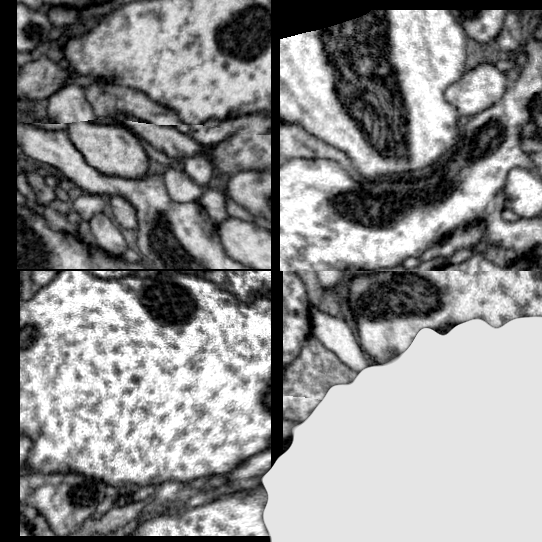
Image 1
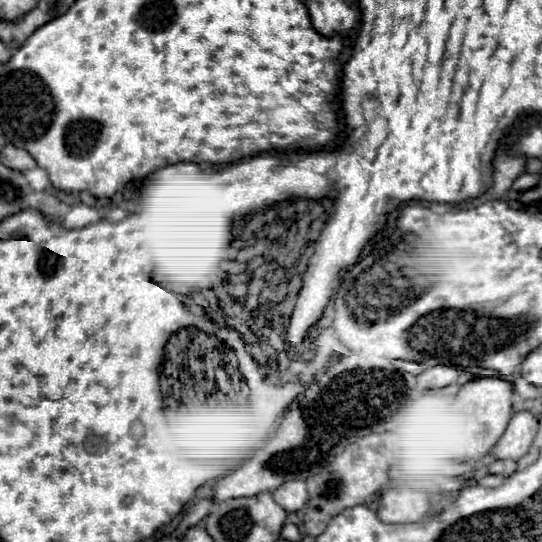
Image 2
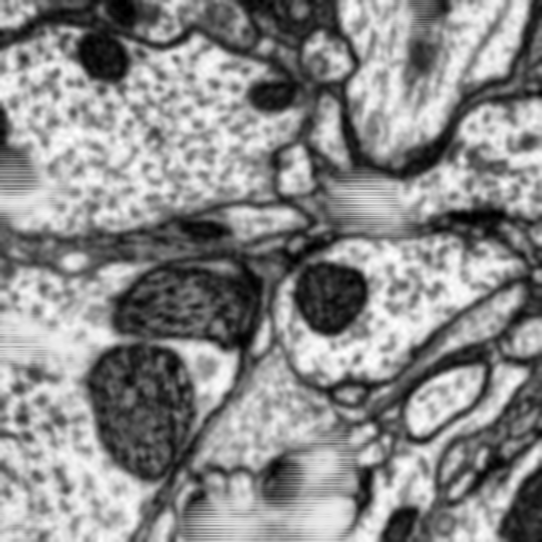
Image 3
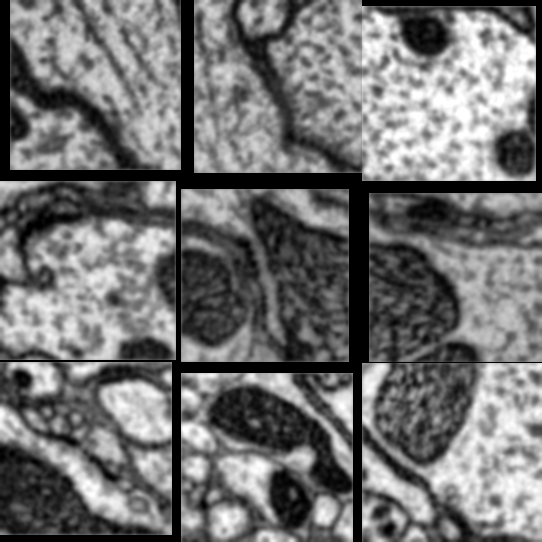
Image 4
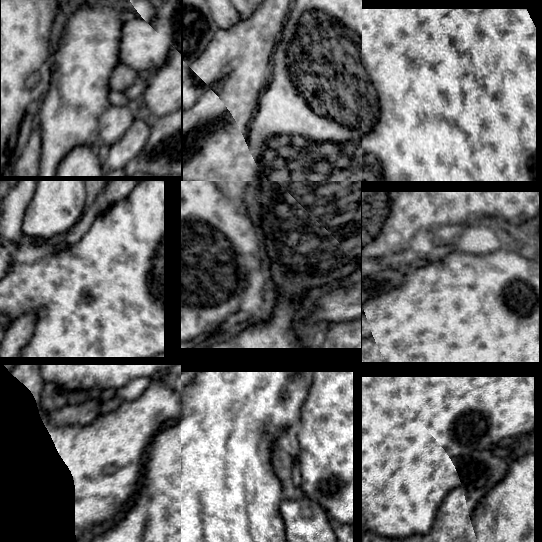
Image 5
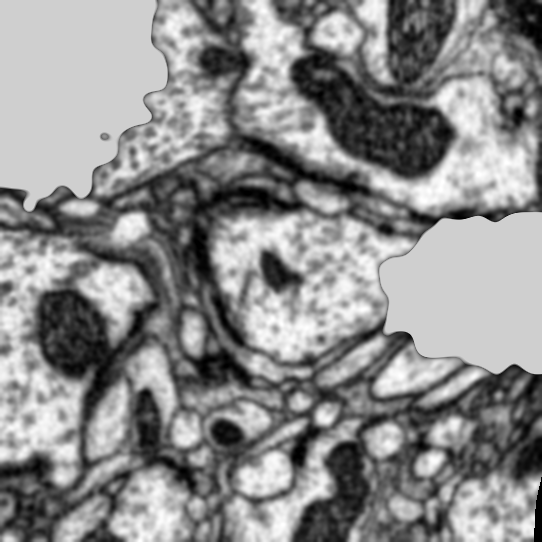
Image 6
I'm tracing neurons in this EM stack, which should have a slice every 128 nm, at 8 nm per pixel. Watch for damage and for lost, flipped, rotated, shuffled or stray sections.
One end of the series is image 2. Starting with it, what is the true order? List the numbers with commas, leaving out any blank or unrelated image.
2, 4, 5, 3, 1, 6

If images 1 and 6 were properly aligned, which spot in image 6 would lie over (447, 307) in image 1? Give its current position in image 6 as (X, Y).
(72, 276)

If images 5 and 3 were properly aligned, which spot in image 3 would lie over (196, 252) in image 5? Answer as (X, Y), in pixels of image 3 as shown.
(333, 311)

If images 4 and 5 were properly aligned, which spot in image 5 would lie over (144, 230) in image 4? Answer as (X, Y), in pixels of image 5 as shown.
(148, 350)

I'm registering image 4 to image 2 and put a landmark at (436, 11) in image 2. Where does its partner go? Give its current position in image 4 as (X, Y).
(161, 7)

